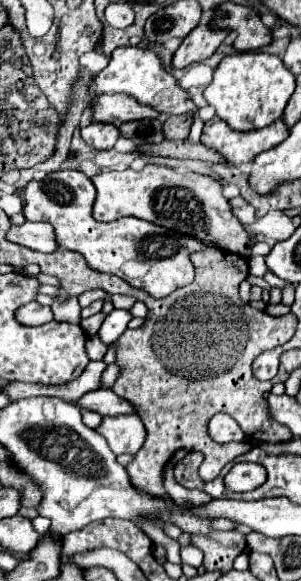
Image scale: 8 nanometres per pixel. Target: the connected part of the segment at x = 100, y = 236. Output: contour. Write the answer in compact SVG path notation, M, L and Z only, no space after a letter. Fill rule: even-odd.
M69 170L53 172L41 182L29 182L25 188L25 218L49 222L55 228L55 238L57 238L59 248L79 252L89 264L89 268L97 272L105 272L105 274L115 274L127 284L131 284L133 288L141 288L155 298L165 298L173 290L187 286L193 280L193 264L189 260L189 254L195 250L205 250L207 246L201 246L199 240L195 238L191 240L189 236L181 236L173 232L167 234L165 228L159 228L139 218L119 218L115 222L97 222L91 216L93 200L89 200L89 190L95 190L93 182L85 174L69 172Z

